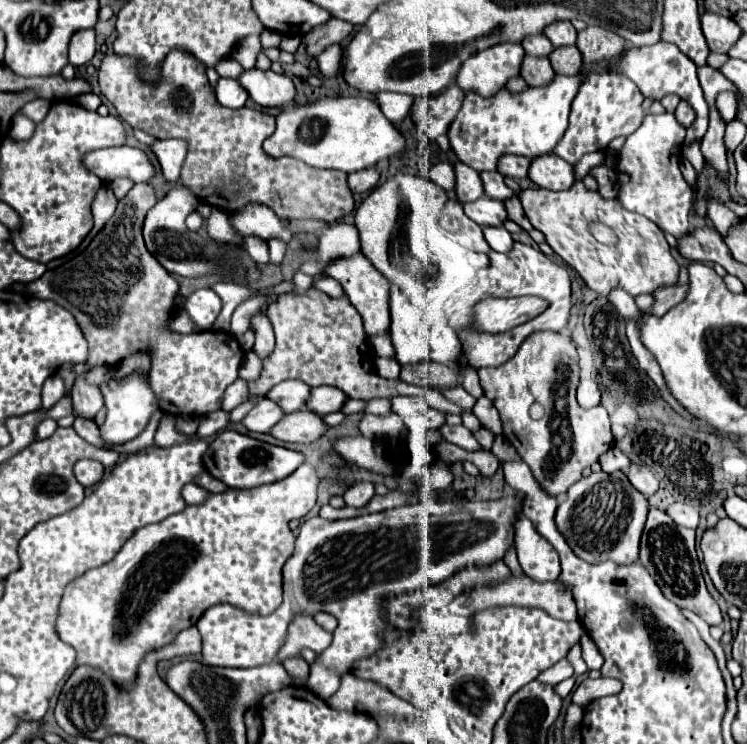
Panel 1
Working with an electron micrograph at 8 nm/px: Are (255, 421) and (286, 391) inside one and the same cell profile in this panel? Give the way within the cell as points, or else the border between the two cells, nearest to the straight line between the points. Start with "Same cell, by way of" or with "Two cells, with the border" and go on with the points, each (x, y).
Two cells, with the border (267, 397), (271, 398), (271, 400), (274, 400), (274, 403), (279, 404), (280, 409), (283, 409), (286, 413)

